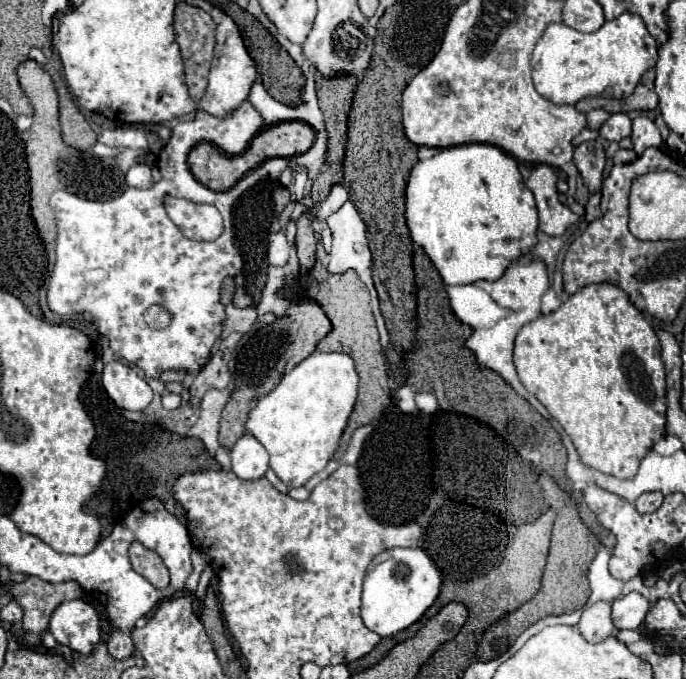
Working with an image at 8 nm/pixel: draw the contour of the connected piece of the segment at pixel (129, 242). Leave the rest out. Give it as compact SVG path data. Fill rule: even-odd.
M243 103L237 107L231 115L241 117L241 125L235 127L241 133L235 139L227 139L227 117L213 117L205 111L199 111L193 121L179 121L171 131L171 139L165 145L158 156L157 164L163 179L155 183L151 189L141 191L141 189L125 189L121 195L109 199L109 201L89 201L81 199L69 191L55 191L51 195L51 205L55 209L57 217L57 241L55 241L55 253L57 253L57 263L51 275L51 283L47 289L47 303L49 309L57 315L73 315L73 313L89 313L93 317L93 323L101 335L109 339L111 351L137 365L145 377L159 377L163 371L185 371L185 373L197 373L205 367L205 363L211 359L211 349L215 341L219 339L225 323L225 307L221 305L221 283L227 277L235 277L243 271L243 257L235 245L233 210L235 203L241 195L253 187L259 179L271 177L277 179L279 173L287 167L287 159L269 159L263 161L259 167L247 171L243 179L233 185L227 191L211 191L205 189L189 171L187 159L185 159L185 149L195 147L201 141L209 141L217 145L221 151L231 151L231 155L241 153L247 145L249 139L265 127L257 111L249 107L249 103ZM165 197L181 197L189 199L193 203L209 203L215 205L217 211L223 215L225 229L217 241L193 241L183 237L183 233L171 223L167 211L165 211ZM149 305L163 305L169 313L173 313L173 319L169 327L165 329L151 329L145 321L145 311Z

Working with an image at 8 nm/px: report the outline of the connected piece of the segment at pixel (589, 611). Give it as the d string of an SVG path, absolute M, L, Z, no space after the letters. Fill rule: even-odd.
M599 601L585 607L577 627L583 633L583 637L591 643L599 643L609 635L617 635L617 627L613 625L613 617L611 617L611 603Z

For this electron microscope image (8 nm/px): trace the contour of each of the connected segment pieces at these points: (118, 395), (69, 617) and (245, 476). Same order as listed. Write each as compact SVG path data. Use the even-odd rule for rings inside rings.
M111 361L105 365L103 387L117 407L129 411L143 411L153 399L153 391L145 379L121 361Z
M81 599L63 601L51 615L49 631L61 645L83 655L87 655L101 639L99 617L95 609Z
M243 435L231 449L233 473L243 481L255 481L269 469L269 455L265 447L251 435Z

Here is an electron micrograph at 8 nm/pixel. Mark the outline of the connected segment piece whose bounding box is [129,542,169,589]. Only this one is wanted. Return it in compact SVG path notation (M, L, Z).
M138 542L130 546L129 554L132 554L131 564L133 569L145 577L153 587L165 589L169 585L169 573L165 571L165 565L161 563L161 557L154 551L149 551Z

